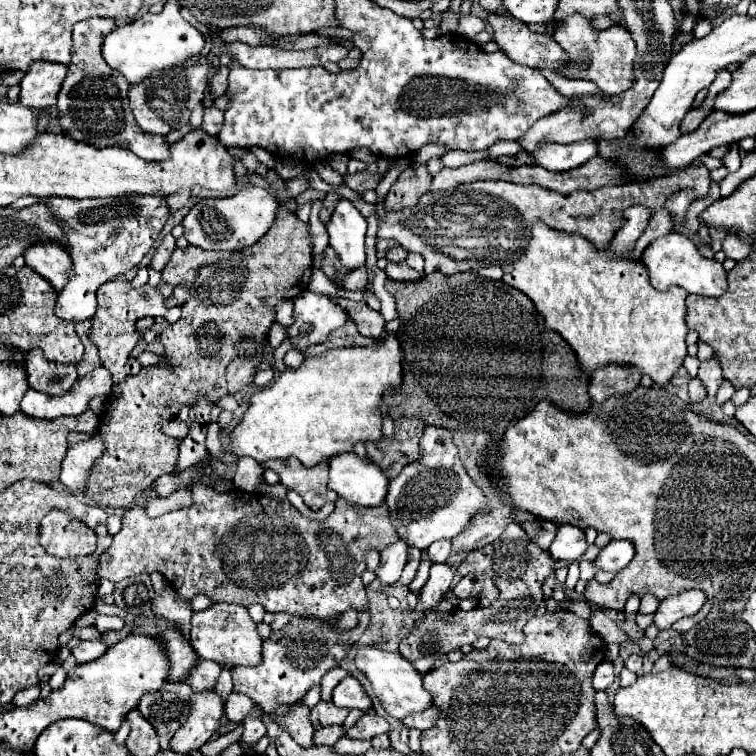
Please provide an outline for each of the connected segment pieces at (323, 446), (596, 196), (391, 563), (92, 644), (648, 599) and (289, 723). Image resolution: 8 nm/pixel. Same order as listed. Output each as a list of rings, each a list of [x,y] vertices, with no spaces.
[[[389,334],[383,344],[379,348],[337,348],[337,350],[327,350],[323,352],[321,356],[311,356],[311,358],[305,358],[303,364],[299,368],[285,368],[277,380],[261,390],[257,390],[253,396],[251,396],[251,404],[249,404],[249,410],[245,412],[241,424],[229,434],[229,452],[237,458],[243,458],[243,456],[249,456],[249,458],[255,458],[259,464],[267,462],[267,460],[273,460],[273,458],[297,458],[303,466],[315,466],[321,462],[321,458],[331,458],[335,454],[341,454],[341,452],[347,452],[347,450],[353,450],[353,444],[357,442],[365,442],[365,440],[379,440],[381,438],[381,408],[379,408],[379,402],[381,402],[381,396],[385,390],[393,390],[397,384],[401,384],[401,352],[399,352],[399,342],[393,334]]]
[[[703,164],[643,182],[601,186],[597,190],[577,190],[571,194],[551,192],[537,184],[515,184],[503,180],[459,184],[457,188],[423,194],[415,206],[387,212],[385,218],[379,222],[377,240],[391,238],[405,250],[421,254],[425,258],[425,274],[443,272],[449,276],[455,272],[469,272],[479,266],[491,264],[511,266],[517,260],[519,252],[525,250],[531,224],[537,220],[555,230],[581,234],[597,248],[605,248],[615,230],[623,224],[621,212],[633,204],[643,204],[653,210],[653,216],[645,234],[637,240],[635,252],[631,252],[633,258],[639,258],[649,242],[673,230],[671,216],[663,208],[665,200],[683,188],[693,188],[697,196],[705,196],[709,184],[709,168],[705,168]]]
[[[399,538],[397,542],[389,544],[387,548],[381,550],[381,564],[379,568],[375,570],[375,574],[379,576],[379,580],[383,584],[395,584],[407,564],[407,558],[409,558],[409,542]]]
[[[101,636],[95,638],[95,640],[81,640],[79,646],[71,650],[71,654],[75,656],[75,660],[79,664],[93,662],[93,660],[101,658],[105,652],[107,652],[107,644],[105,644],[105,640]]]
[[[646,594],[641,598],[640,608],[638,613],[640,614],[654,614],[659,606],[660,602],[651,594]]]
[[[295,704],[293,710],[285,716],[275,716],[275,720],[281,720],[281,726],[293,736],[293,740],[303,746],[313,746],[313,732],[315,728],[309,724],[309,708],[303,704]]]

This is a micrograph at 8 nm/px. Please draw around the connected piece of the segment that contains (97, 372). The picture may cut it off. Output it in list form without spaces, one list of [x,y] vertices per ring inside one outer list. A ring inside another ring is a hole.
[[[99,366],[87,376],[79,378],[77,384],[73,384],[73,388],[63,396],[45,396],[43,392],[27,390],[21,400],[21,412],[43,420],[53,420],[59,416],[77,416],[79,412],[87,410],[91,398],[111,394],[111,386],[111,372],[105,366]]]

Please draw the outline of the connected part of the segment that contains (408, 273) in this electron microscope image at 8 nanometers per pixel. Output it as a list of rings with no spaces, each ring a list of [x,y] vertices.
[[[389,262],[385,266],[385,274],[391,280],[419,280],[421,278],[421,274],[419,272],[413,272],[413,268],[409,268],[407,262],[399,262],[399,264]]]

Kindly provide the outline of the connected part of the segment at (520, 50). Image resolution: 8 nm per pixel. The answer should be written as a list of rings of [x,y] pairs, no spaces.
[[[489,14],[489,24],[493,28],[493,40],[513,62],[557,72],[567,60],[553,36],[535,34],[527,24],[521,24],[509,14]]]

